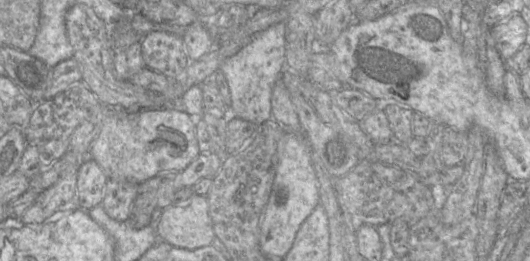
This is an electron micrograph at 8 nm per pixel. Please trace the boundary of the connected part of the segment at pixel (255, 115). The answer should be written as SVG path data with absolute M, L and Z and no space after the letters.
M279 22L257 33L239 52L224 60L219 69L223 72L231 94L235 116L261 125L272 118L271 95L276 81L285 67L286 22Z

